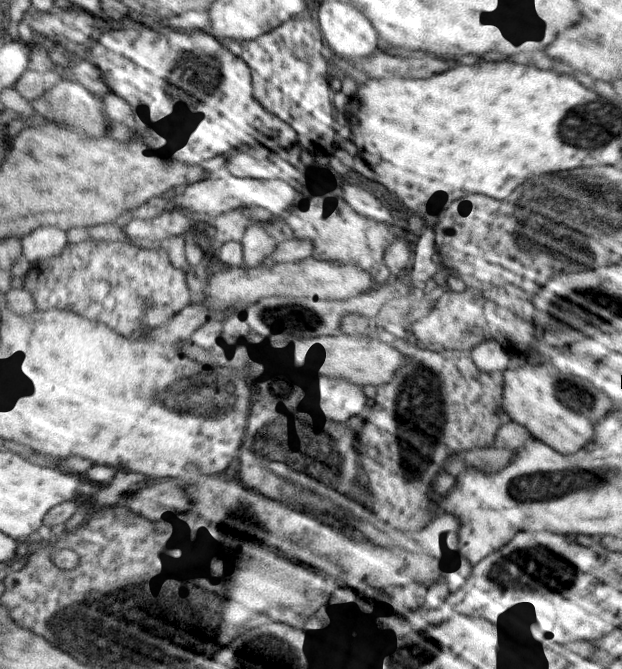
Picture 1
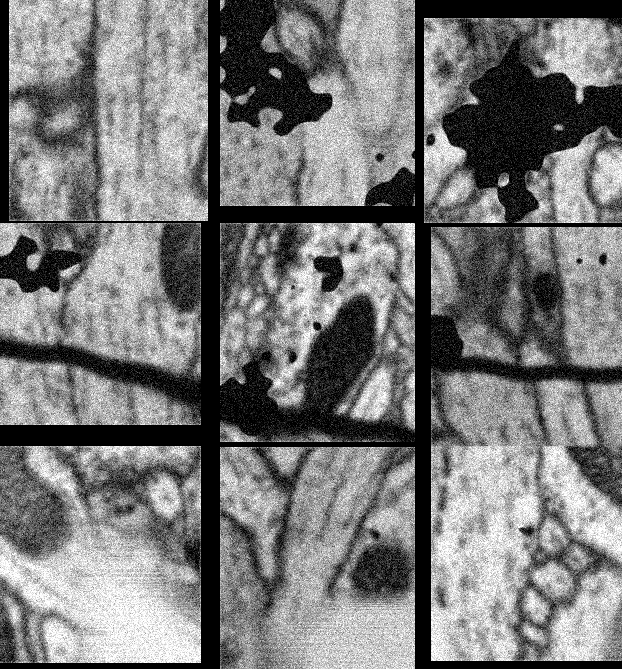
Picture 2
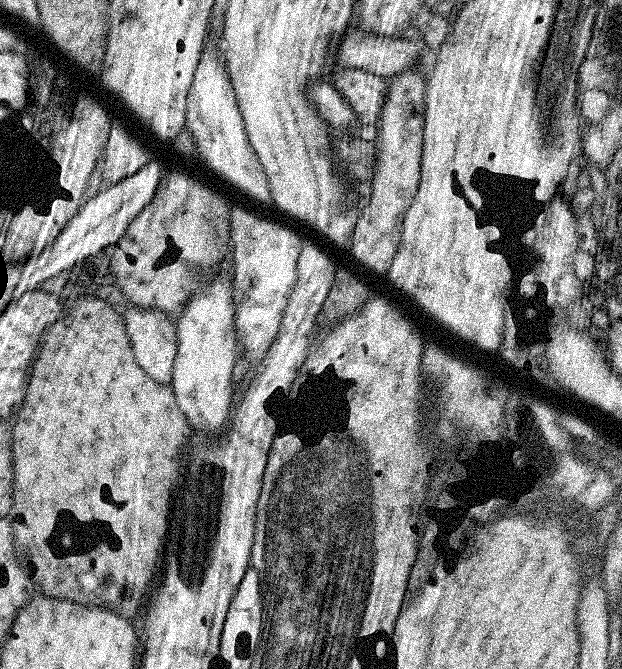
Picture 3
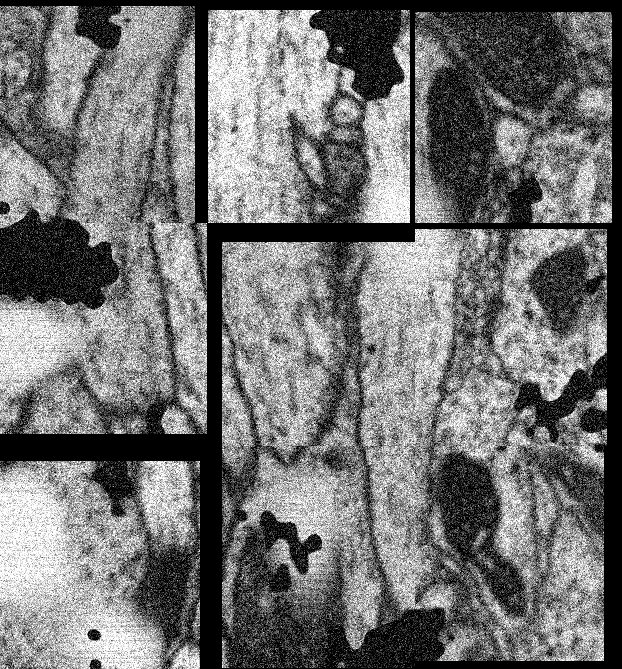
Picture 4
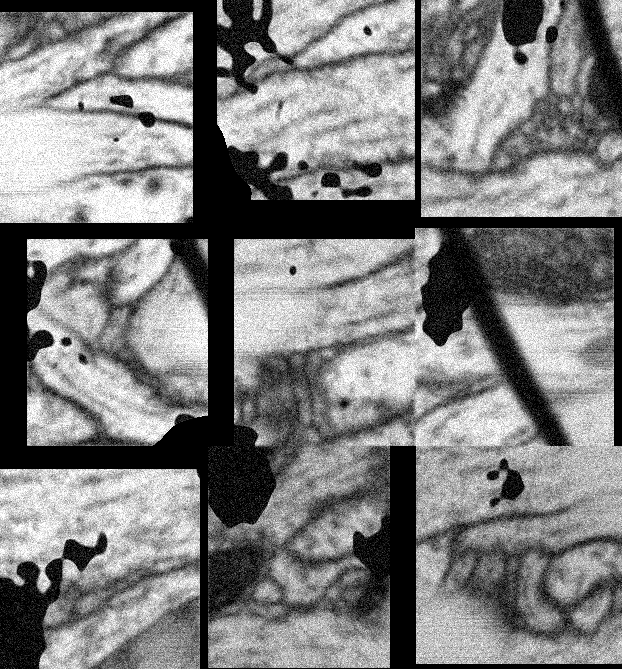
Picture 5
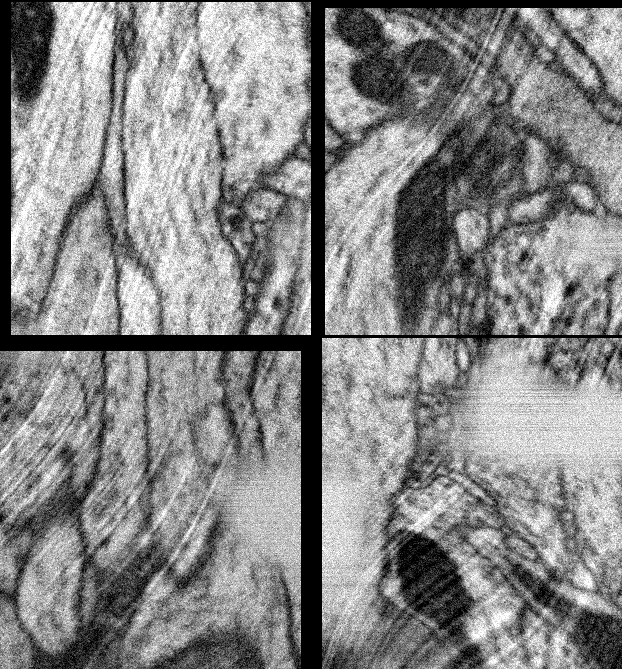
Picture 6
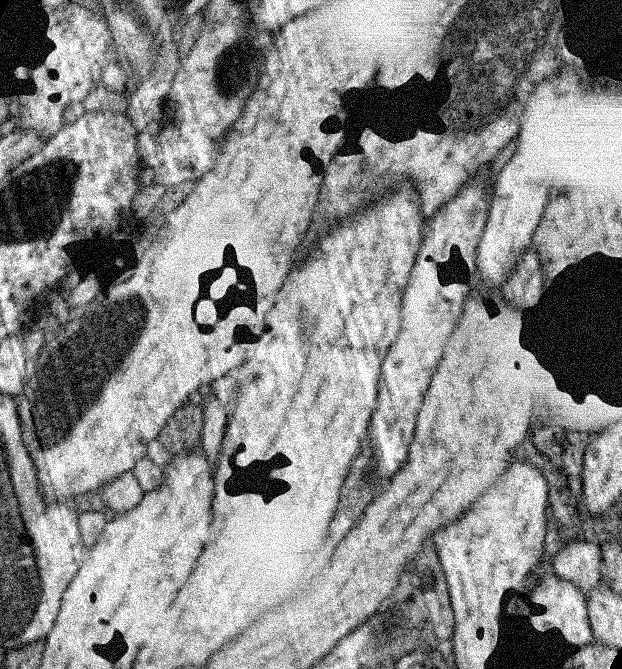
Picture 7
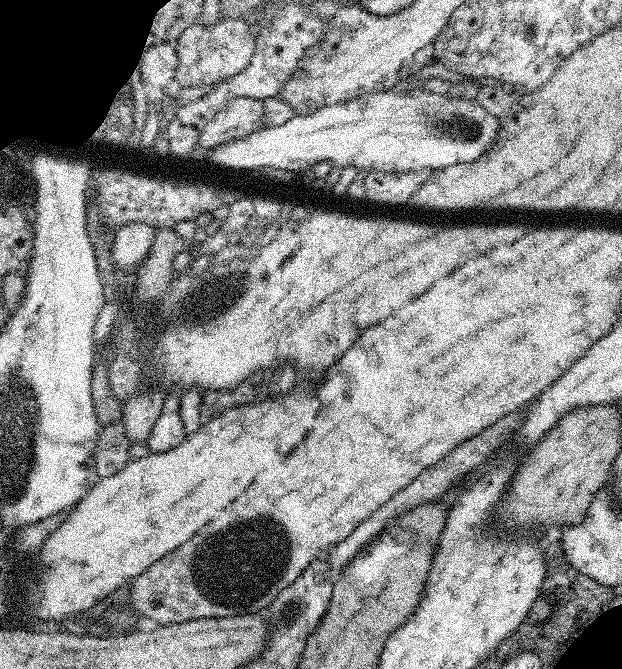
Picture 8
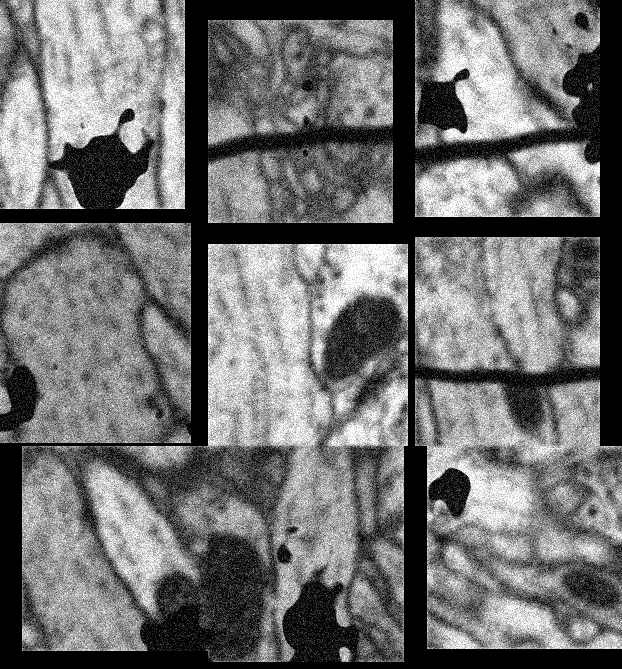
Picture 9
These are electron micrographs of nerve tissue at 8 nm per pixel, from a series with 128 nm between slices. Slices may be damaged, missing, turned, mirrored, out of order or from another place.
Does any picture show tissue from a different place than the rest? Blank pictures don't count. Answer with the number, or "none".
1

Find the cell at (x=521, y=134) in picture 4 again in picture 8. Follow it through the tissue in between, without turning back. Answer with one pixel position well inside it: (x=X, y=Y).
(x=132, y=244)

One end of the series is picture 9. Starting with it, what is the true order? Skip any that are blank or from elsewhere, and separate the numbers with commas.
9, 8, 2, 7, 4, 6, 3, 5

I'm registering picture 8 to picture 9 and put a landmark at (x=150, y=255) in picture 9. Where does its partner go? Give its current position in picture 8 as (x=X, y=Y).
(x=606, y=440)

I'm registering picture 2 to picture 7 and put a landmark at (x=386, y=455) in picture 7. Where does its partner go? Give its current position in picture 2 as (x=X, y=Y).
(x=531, y=305)

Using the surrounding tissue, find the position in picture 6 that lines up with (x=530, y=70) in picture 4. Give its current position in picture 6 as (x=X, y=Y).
(x=494, y=173)

